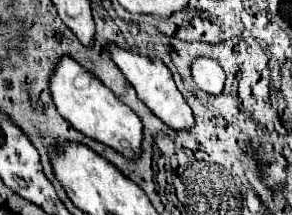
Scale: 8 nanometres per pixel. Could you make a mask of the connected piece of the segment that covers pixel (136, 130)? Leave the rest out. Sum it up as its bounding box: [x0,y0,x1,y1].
[49,57,143,159]

